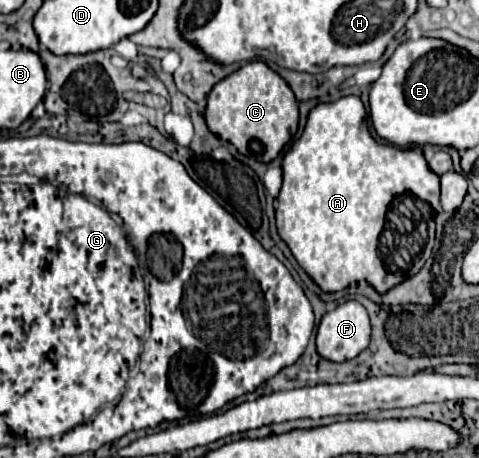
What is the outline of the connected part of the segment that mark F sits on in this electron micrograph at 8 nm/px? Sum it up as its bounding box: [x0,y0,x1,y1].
[316,302,370,362]

